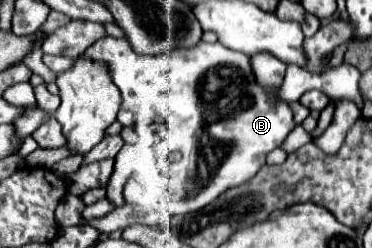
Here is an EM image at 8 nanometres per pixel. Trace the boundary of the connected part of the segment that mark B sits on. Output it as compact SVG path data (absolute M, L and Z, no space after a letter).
M106 36L84 52L94 62L108 66L112 82L122 94L122 108L136 114L136 130L144 130L154 136L156 162L164 164L164 204L168 214L188 214L208 206L220 192L244 184L264 164L266 154L278 148L284 138L294 130L296 122L286 102L280 102L274 94L266 94L254 80L248 64L248 56L242 52L224 48L220 42L198 42L194 48L176 48L156 56L136 54L128 40Z

